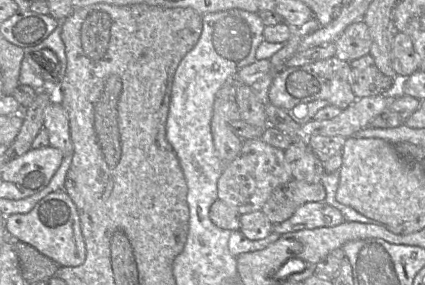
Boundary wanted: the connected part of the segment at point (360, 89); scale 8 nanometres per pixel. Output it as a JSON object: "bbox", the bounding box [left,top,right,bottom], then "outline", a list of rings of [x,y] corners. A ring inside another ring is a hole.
{"bbox":[349,54,394,98],"outline":[[[370,54],[349,64],[351,69],[349,83],[356,98],[381,95],[393,85],[394,77],[383,74]]]}

